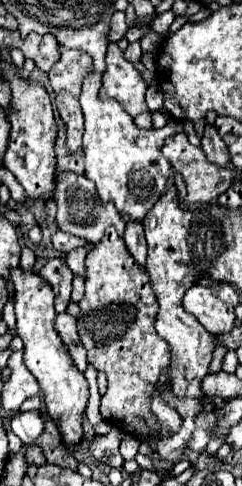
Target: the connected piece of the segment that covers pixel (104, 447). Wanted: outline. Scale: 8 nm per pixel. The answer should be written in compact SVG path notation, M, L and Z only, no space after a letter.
M112 429L106 435L94 435L94 439L90 441L90 453L94 459L110 465L110 467L122 467L124 459L118 451L120 445L120 429Z

